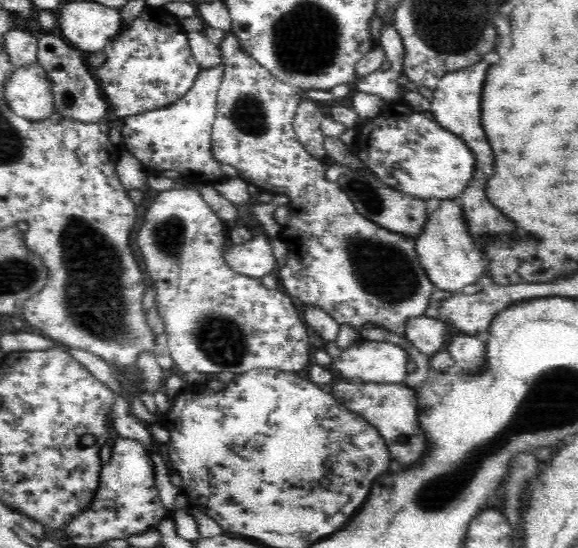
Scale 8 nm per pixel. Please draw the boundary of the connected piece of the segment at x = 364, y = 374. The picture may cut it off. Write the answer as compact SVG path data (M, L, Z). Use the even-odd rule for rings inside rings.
M364 340L343 350L338 358L332 357L332 362L328 368L340 372L344 378L355 378L363 382L404 383L406 375L409 374L406 369L406 363L409 359L406 350L399 345L384 341Z

